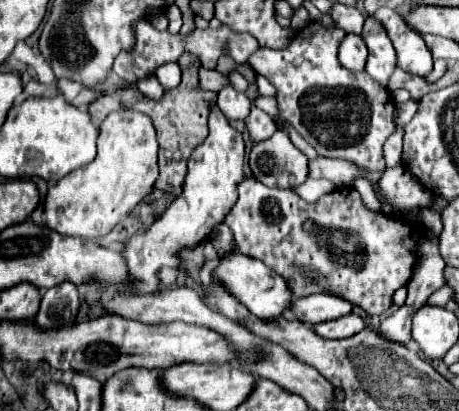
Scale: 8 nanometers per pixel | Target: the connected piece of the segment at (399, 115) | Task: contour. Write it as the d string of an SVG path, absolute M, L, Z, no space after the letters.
M414 99L398 105L396 111L394 111L394 125L396 125L396 127L404 127L404 125L414 117L416 109L418 109L418 103L416 103Z

